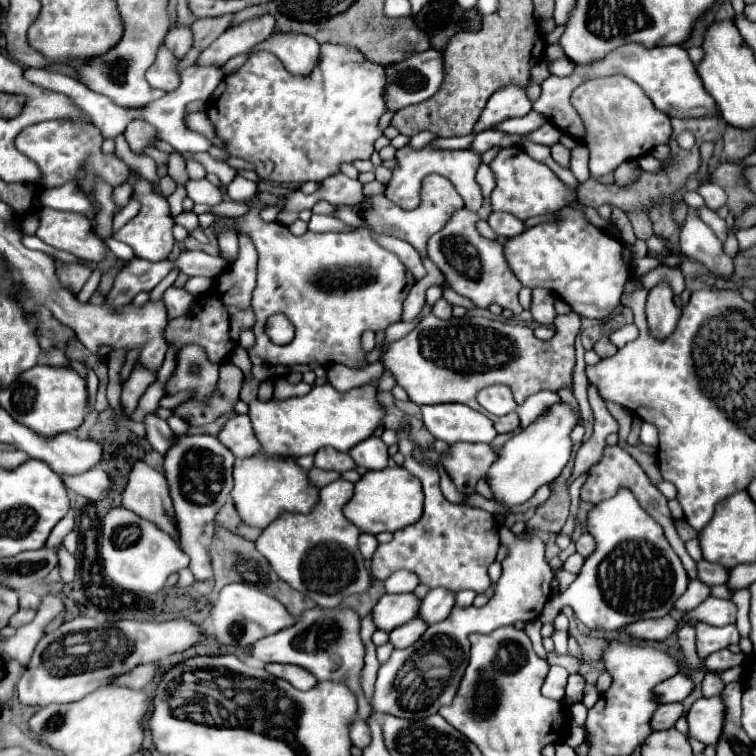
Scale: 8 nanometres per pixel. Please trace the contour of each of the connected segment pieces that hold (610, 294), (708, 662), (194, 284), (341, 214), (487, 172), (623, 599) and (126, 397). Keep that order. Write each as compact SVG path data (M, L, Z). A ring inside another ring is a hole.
M563 208L555 222L541 222L505 242L505 256L527 288L547 288L563 298L573 312L585 318L607 318L619 304L629 266L623 260L623 242L587 222L575 208Z
M717 650L705 658L705 666L709 672L723 672L743 664L743 660L745 660L745 654L733 654L731 650Z
M193 277L187 281L184 288L192 295L197 296L208 290L212 282L213 280L211 278Z
M339 205L336 207L335 217L353 227L365 226L363 218L355 214L352 208L346 205Z
M482 163L479 172L477 172L477 182L483 188L483 196L489 196L491 190L495 188L495 176L487 164Z
M619 490L615 498L599 502L599 506L593 506L593 510L589 512L587 530L597 540L595 552L585 558L583 570L575 578L575 582L563 594L555 594L547 600L539 620L543 624L553 623L563 606L571 606L575 616L579 616L579 620L591 630L617 630L637 620L667 616L677 598L687 590L689 578L679 556L669 546L663 528L639 506L637 498L629 490Z
M139 366L133 368L131 376L123 384L123 394L121 394L121 404L123 404L125 412L133 412L133 404L129 404L129 402L135 402L135 406L137 406L139 398L143 396L147 386L151 382L155 382L155 378L157 378L155 374L147 374L147 370L139 370Z

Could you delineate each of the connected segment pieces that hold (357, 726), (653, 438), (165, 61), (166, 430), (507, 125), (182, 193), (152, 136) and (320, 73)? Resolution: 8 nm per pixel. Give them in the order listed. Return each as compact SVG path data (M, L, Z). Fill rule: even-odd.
M355 720L351 726L351 740L357 748L365 748L367 744L371 744L371 730L363 720Z
M643 422L641 426L641 442L647 446L657 446L657 428L649 422Z
M165 46L159 52L151 70L147 70L146 79L153 88L161 88L163 92L171 92L179 86L179 58L175 58Z
M151 412L151 414L145 416L143 424L145 424L145 430L147 430L147 440L153 446L153 450L157 450L159 454L165 454L169 450L171 442L175 440L167 420L163 420L163 418L159 418L157 414Z
M529 112L527 116L521 116L521 118L509 118L505 122L499 122L495 126L495 130L501 130L505 134L529 134L533 130L537 130L545 120L541 118L541 114L535 114L535 112Z
M178 185L174 193L167 198L170 206L171 215L173 217L183 212L182 202L185 197L187 197L185 187Z
M135 118L129 122L129 126L125 128L123 132L129 148L135 152L135 154L141 154L147 146L153 146L159 136L157 136L157 130L151 128L151 124L147 124L145 120L141 118Z
M324 43L320 47L321 56L319 62L317 62L317 66L313 68L313 72L309 76L289 74L285 70L285 66L279 62L279 58L275 58L273 54L269 54L269 52L255 52L253 56L249 56L249 60L245 62L243 68L239 68L233 74L227 74L221 80L221 84L219 84L217 92L215 92L217 134L219 134L219 138L223 138L227 142L231 156L237 156L237 158L243 158L247 162L253 162L257 166L257 174L259 174L261 180L271 180L271 182L307 182L307 180L313 180L313 182L323 182L327 176L339 172L339 164L353 162L357 158L371 158L375 140L379 136L383 136L383 130L379 128L379 118L387 112L387 106L385 106L385 84L387 84L385 66L381 66L377 62L369 62L359 50L349 48L349 46Z

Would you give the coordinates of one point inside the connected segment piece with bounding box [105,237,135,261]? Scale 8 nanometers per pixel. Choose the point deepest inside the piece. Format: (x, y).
(121, 250)

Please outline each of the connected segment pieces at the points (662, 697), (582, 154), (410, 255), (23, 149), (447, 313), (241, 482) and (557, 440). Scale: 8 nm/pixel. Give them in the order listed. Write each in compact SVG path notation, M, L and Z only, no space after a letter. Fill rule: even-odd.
M675 674L673 678L661 682L655 688L655 694L659 694L659 704L667 702L683 702L695 688L695 682L687 674Z
M577 146L571 150L571 160L569 160L569 168L571 172L575 174L575 178L579 182L585 182L589 178L589 168L587 168L587 162L589 162L589 150L585 146Z
M379 238L379 244L383 248L389 248L391 252L395 252L399 256L399 260L407 266L407 270L413 274L415 280L421 280L425 276L425 268L421 264L421 258L411 244L397 240L397 238Z
M59 120L27 126L15 138L17 150L27 158L31 158L33 162L37 162L37 166L43 170L43 184L47 188L63 186L65 182L75 180L87 194L91 192L95 176L101 176L111 186L125 182L129 176L129 166L121 162L115 154L105 156L101 152L101 144L103 144L103 138L99 138L99 130L95 126L79 126L73 122L59 122ZM83 166L89 166L87 174L79 174Z
M441 298L439 302L435 302L435 306L433 306L433 314L437 318L441 318L441 320L449 320L451 318L451 312L453 312L453 306L447 304L445 298Z
M255 454L245 460L237 460L233 466L233 490L231 502L243 524L255 528L267 528L279 514L293 512L293 514L311 514L319 502L319 488L309 482L309 470L301 468L295 458L267 458Z
M559 402L549 406L533 424L507 440L505 446L497 452L499 458L489 470L489 486L493 490L495 502L503 506L517 506L527 502L539 486L551 484L571 458L571 430L579 424L579 420L579 412L573 406Z

